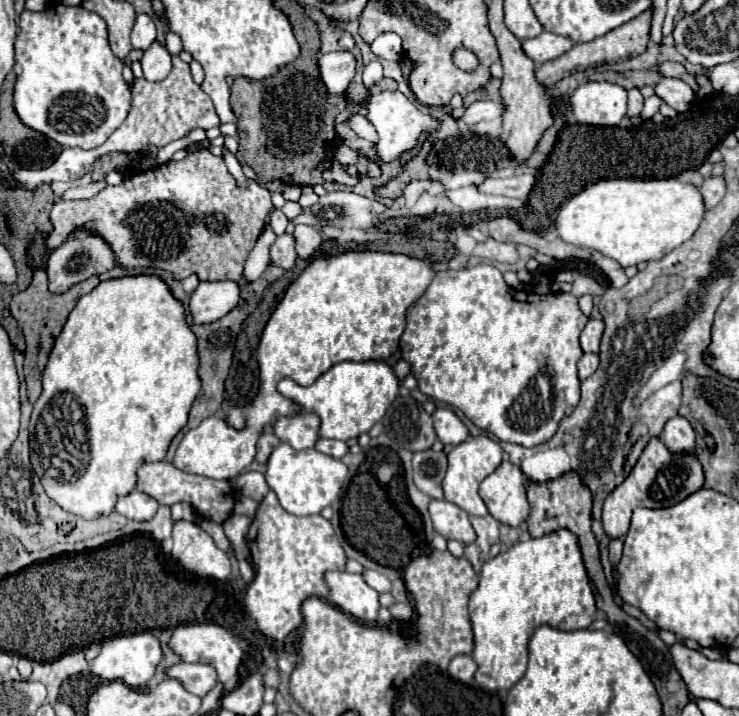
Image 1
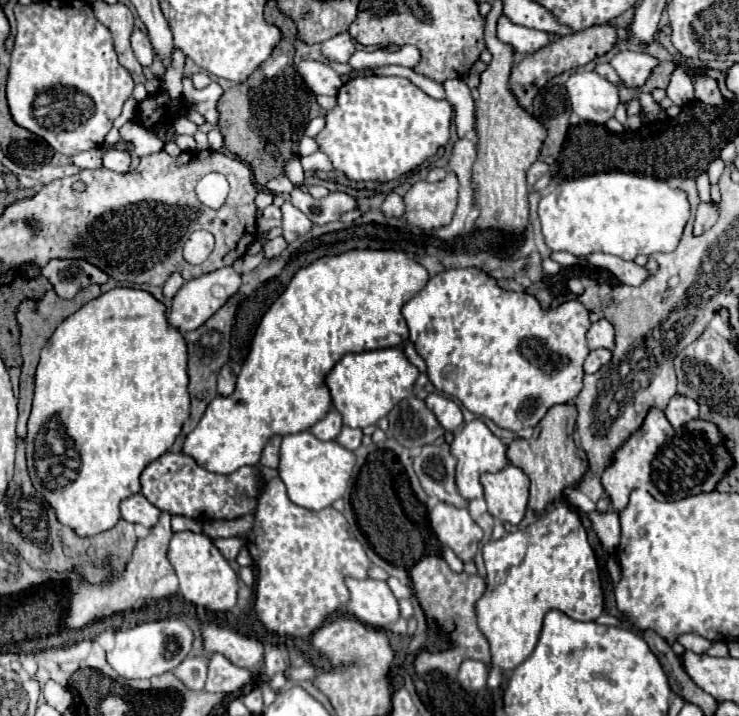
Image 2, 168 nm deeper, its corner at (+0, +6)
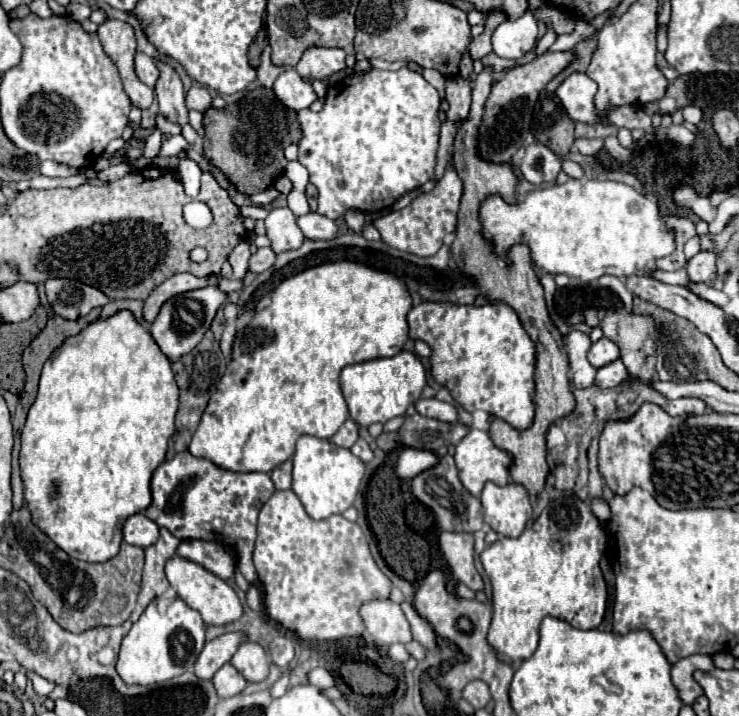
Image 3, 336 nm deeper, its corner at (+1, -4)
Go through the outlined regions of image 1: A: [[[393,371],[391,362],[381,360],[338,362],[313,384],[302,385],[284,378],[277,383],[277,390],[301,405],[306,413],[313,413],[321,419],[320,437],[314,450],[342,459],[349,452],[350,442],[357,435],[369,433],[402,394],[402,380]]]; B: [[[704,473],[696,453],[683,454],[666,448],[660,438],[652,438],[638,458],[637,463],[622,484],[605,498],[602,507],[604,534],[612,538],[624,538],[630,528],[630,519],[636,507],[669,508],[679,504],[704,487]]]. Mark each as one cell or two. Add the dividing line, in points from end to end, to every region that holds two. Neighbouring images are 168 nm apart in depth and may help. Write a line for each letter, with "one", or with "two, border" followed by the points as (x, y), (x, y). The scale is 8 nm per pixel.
A: two, border (320, 437), (335, 439), (349, 442)
B: one

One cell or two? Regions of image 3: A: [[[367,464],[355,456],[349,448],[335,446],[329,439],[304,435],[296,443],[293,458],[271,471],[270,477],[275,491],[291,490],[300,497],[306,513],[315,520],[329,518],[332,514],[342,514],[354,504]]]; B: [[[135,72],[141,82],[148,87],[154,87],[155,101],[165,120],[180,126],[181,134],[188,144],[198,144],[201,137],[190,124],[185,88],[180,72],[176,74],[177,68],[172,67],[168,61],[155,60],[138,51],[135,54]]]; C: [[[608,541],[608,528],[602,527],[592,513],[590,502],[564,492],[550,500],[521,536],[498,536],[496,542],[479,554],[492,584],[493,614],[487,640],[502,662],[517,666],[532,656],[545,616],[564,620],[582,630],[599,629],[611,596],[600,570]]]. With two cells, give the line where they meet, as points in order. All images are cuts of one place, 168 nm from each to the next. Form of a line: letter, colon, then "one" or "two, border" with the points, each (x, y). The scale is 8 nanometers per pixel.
A: two, border (291, 459), (291, 474), (291, 488)
B: two, border (156, 60), (154, 62), (159, 75), (153, 86)
C: one

